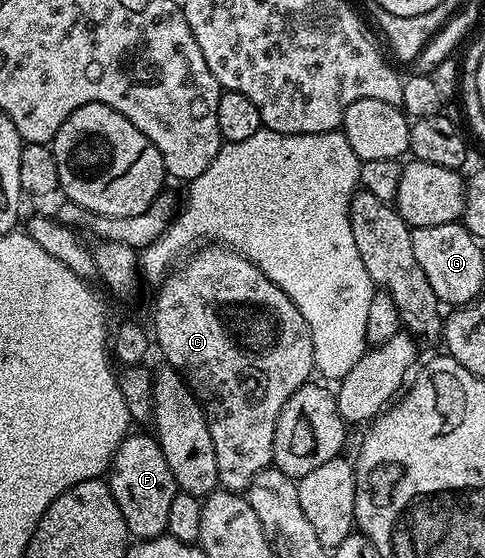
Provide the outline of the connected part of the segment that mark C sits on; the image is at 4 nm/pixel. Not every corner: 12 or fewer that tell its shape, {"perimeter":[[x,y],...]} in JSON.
{"perimeter":[[223,245],[159,284],[163,362],[204,409],[219,484],[273,464],[313,378],[298,305]]}

